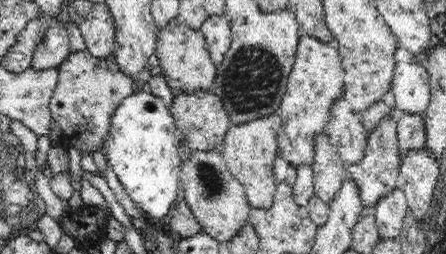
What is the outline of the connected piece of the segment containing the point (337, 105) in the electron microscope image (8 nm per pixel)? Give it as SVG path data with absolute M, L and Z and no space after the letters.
M343 96L333 102L324 132L328 141L338 150L345 164L357 164L365 156L368 132L363 127L361 114L355 113L353 107L343 99Z

